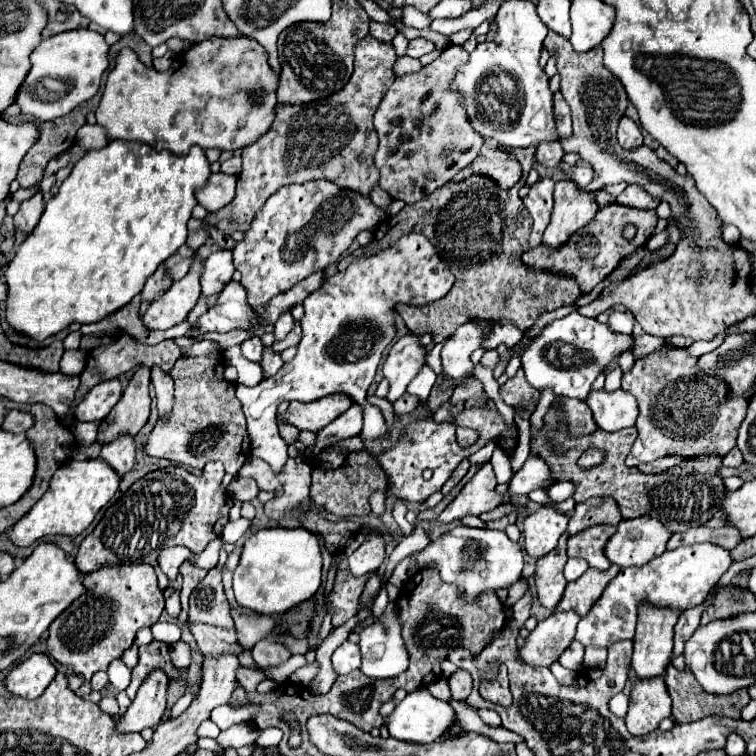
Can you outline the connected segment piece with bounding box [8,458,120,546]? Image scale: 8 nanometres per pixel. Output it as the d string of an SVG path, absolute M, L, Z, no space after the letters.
M102 458L96 460L70 460L50 480L48 492L32 506L28 514L22 516L22 520L16 522L16 526L8 532L10 540L16 546L30 546L32 542L48 536L48 534L68 534L78 536L84 532L98 510L114 496L120 484L120 474L106 464Z

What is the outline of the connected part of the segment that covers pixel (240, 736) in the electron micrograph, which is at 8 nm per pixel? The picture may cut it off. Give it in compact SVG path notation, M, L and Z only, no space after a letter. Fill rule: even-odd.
M240 722L240 724L234 724L234 726L230 726L228 730L220 732L218 744L220 744L222 748L228 748L228 746L232 746L232 748L252 746L252 744L256 744L260 732L262 732L262 730L260 730L258 726L254 726L252 722Z

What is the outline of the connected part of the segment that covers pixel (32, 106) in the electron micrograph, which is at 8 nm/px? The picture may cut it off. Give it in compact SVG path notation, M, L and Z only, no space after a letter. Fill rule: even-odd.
M88 28L62 32L42 40L30 54L30 64L32 68L18 88L14 102L20 106L22 114L32 116L38 122L56 120L98 92L100 78L108 68L108 44L102 34ZM48 78L50 84L46 82Z

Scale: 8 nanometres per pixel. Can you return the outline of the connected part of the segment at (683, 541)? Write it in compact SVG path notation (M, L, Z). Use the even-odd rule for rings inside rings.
M700 526L700 528L694 528L694 530L688 530L684 534L674 534L666 548L668 550L674 550L678 546L686 546L686 544L698 544L698 542L714 542L714 544L720 544L728 550L736 548L742 538L738 534L740 530L736 530L734 526L726 526L726 528L708 528L708 526Z

